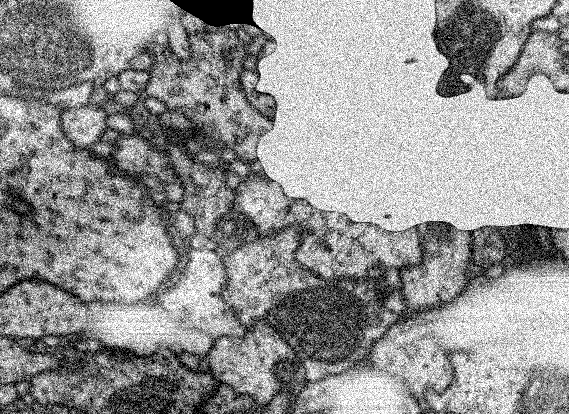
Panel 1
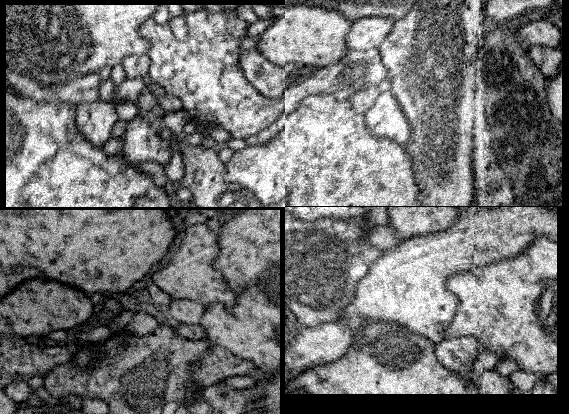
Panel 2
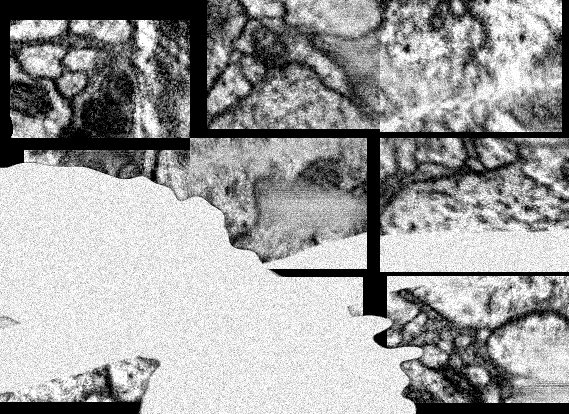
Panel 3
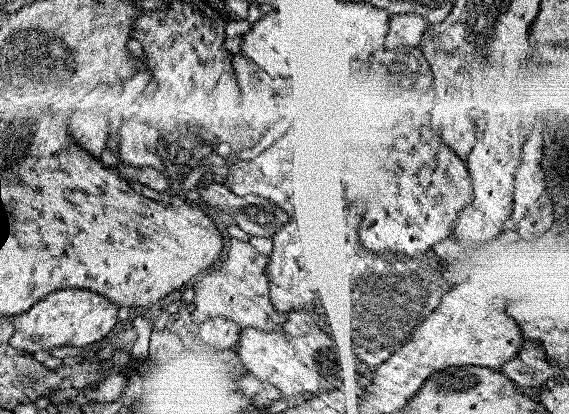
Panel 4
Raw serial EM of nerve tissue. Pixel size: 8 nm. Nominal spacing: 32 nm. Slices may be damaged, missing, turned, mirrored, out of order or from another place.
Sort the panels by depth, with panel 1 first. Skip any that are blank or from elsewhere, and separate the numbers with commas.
1, 2, 3, 4

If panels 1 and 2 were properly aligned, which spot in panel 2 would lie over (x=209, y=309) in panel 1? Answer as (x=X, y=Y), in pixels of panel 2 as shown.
(x=197, y=277)

